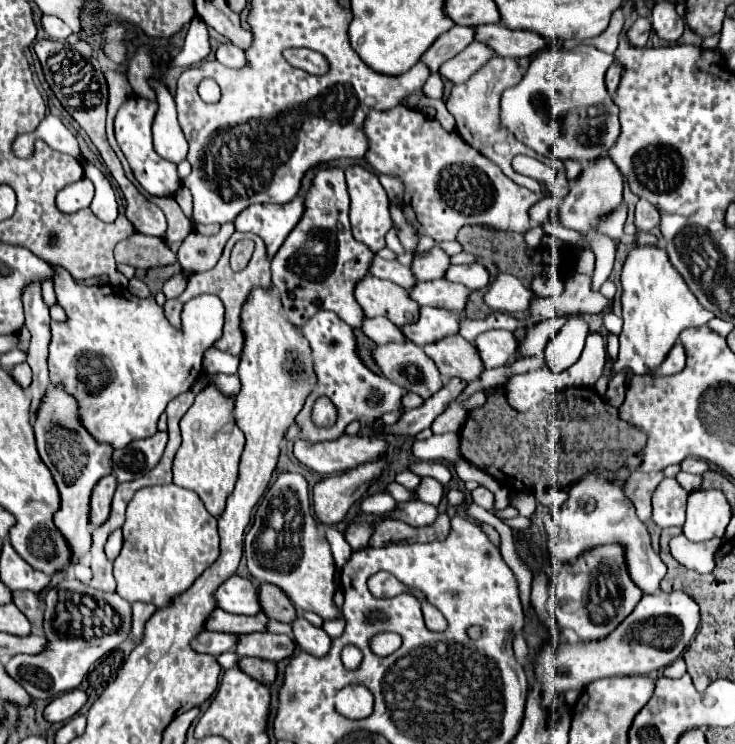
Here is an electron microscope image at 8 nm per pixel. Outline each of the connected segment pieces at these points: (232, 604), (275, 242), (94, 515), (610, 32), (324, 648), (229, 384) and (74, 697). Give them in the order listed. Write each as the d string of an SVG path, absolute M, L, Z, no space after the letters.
M232 575L214 591L214 603L234 615L256 615L260 613L258 583Z
M294 197L286 205L250 205L246 211L234 219L236 231L248 231L262 237L266 245L266 257L272 259L288 233L294 229L294 225L300 221L304 211L304 199Z
M106 475L100 479L100 483L96 483L90 497L90 525L92 527L100 527L108 519L114 489L116 489L114 475Z
M614 13L612 19L610 19L610 27L606 27L606 31L602 35L598 35L594 39L586 39L584 43L590 43L596 49L612 55L618 47L618 37L622 33L622 25L624 25L624 19L620 19L620 13Z
M298 615L292 621L292 631L296 643L302 647L302 651L312 653L316 657L322 657L330 649L330 637L322 627L314 627L310 621L306 621L302 615Z
M224 373L208 375L208 383L216 383L220 387L220 391L226 393L226 395L236 395L238 389L240 389L238 375L224 375Z
M72 689L62 693L60 697L56 697L54 701L50 701L44 709L44 719L48 723L62 723L70 717L74 717L86 703L86 693L80 689Z

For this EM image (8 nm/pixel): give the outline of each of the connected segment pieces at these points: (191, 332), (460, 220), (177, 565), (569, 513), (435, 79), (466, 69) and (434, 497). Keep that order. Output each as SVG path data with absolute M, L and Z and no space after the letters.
M50 265L54 267L54 291L56 291L56 299L58 305L66 311L66 321L50 321L50 353L48 353L48 369L50 369L50 381L54 385L60 385L68 395L74 395L74 399L78 399L78 407L82 407L82 411L78 411L78 419L82 419L82 425L86 427L86 431L90 431L90 435L94 435L94 439L98 439L98 443L110 443L114 449L122 449L128 443L132 443L134 439L146 439L150 435L154 435L158 417L164 413L166 405L178 397L180 393L186 393L194 381L198 379L198 375L202 375L202 355L204 349L210 347L220 335L222 335L222 323L224 323L224 305L218 297L214 295L196 295L194 299L190 299L188 303L184 303L182 307L182 331L174 329L170 325L170 321L164 317L162 307L154 301L154 297L146 297L146 299L138 299L134 297L128 289L124 287L114 287L114 285L86 285L82 281L76 281L64 267L58 265Z
M394 107L390 111L378 113L372 111L366 119L366 135L370 139L370 149L366 153L366 161L378 173L396 173L404 181L404 192L411 192L411 207L416 213L416 227L420 235L428 235L440 241L454 241L456 233L464 225L482 225L494 231L518 231L526 233L530 229L530 207L542 199L540 193L532 193L526 187L516 185L512 179L502 175L502 169L486 159L482 153L474 151L456 131L446 131L436 119L424 117L420 111L410 111L408 107Z
M158 485L144 487L136 491L132 501L128 503L124 531L124 547L122 553L114 561L114 577L118 583L118 595L128 603L144 601L154 603L156 607L168 605L176 595L184 593L196 577L210 567L218 557L218 529L216 517L210 515L194 491L182 489L178 485Z
M588 475L580 479L578 483L574 483L570 487L570 499L560 509L546 511L544 525L550 535L550 541L548 541L550 561L556 567L562 565L564 561L572 561L580 557L582 551L594 545L618 541L626 547L626 563L628 563L632 581L644 593L656 593L660 589L660 581L666 575L666 565L660 559L660 555L654 553L648 531L644 523L636 517L632 503L624 497L618 485L608 483L604 477Z
M432 73L432 75L428 77L428 81L424 83L422 91L424 91L424 95L426 95L427 98L442 98L442 93L444 93L444 83L442 83L442 77L440 77L438 73Z
M478 41L470 43L470 47L466 47L466 51L458 53L454 59L446 61L440 67L440 75L448 81L452 81L454 85L468 81L490 57L494 57L494 51Z
M432 477L422 479L420 485L414 489L414 495L416 495L416 499L422 501L422 503L426 501L426 503L438 507L438 503L440 503L440 499L442 499L442 485L440 485L436 479L432 479Z

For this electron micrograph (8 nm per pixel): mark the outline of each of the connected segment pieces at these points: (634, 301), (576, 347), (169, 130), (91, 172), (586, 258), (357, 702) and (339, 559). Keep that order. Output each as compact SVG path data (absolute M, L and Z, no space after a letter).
M656 245L634 247L622 265L620 281L624 327L620 333L620 351L614 361L616 371L630 369L638 375L650 373L668 355L682 329L706 325L714 317L690 293L684 279L672 267L666 251Z
M570 313L564 315L564 319L566 323L562 329L546 345L546 363L554 373L564 371L578 361L584 349L584 339L588 337L588 323L582 315Z
M149 79L149 84L150 87L154 87L156 101L160 105L156 119L154 119L154 127L152 127L154 149L162 159L166 159L170 163L180 163L186 159L188 143L178 125L174 99L172 99L170 91L166 89L166 85L162 85L158 79Z
M86 163L84 167L84 173L88 179L92 179L94 187L96 187L96 195L94 195L94 201L90 205L92 213L100 219L100 221L114 221L118 217L118 203L116 203L116 195L108 183L108 179L92 165L92 163Z
M584 249L580 252L576 265L576 272L592 276L595 266L595 255L589 249Z
M348 685L338 692L339 699L335 703L338 713L348 719L364 719L372 713L372 691L363 685Z
M328 527L328 529L326 529L326 539L328 539L330 547L332 547L332 555L334 555L336 567L340 569L340 567L350 559L352 549L350 549L350 545L346 543L344 535L342 535L338 529L334 529L334 527Z

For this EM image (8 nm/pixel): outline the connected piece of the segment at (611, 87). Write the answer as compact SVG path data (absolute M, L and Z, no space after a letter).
M614 63L614 65L606 71L605 83L608 91L610 91L610 95L614 95L616 87L618 87L618 83L620 83L620 73L622 73L622 67L620 67L618 63Z

